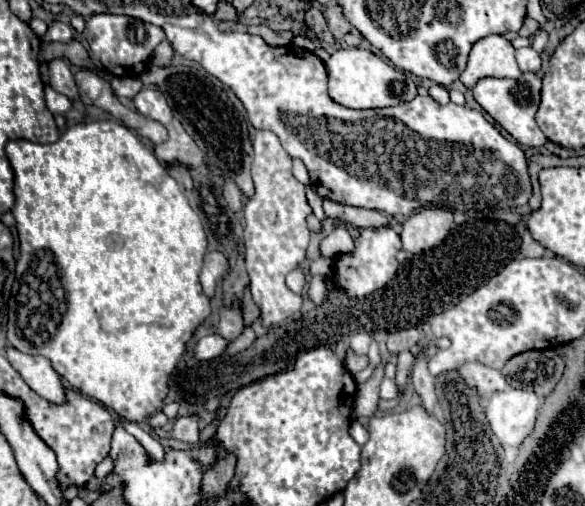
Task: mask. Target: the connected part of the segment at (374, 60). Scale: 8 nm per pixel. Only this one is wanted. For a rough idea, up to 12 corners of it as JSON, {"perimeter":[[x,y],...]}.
{"perimeter":[[372,51],[326,61],[332,101],[350,109],[412,101],[414,81]]}

